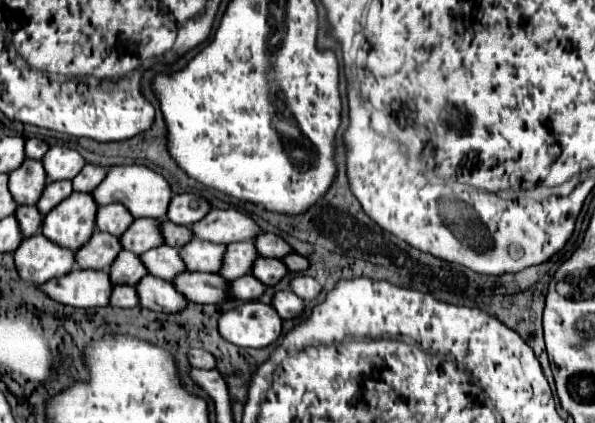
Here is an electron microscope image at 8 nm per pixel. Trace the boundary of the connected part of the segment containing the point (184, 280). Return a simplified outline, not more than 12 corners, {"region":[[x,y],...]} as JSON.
{"region":[[178,273],[172,285],[190,303],[224,303],[214,273]]}

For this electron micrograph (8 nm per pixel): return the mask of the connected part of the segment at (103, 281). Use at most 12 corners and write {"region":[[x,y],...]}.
{"region":[[74,267],[38,289],[62,305],[108,305],[106,271]]}

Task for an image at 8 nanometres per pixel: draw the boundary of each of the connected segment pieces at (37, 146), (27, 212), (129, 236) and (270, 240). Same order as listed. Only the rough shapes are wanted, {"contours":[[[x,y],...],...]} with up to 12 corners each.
{"contours":[[[28,139],[24,151],[30,159],[42,159],[48,145]],[[34,205],[16,207],[16,219],[24,237],[40,229],[42,217]],[[136,219],[120,245],[136,255],[164,243],[158,219]],[[256,235],[254,247],[260,257],[282,259],[292,251],[282,237]]]}

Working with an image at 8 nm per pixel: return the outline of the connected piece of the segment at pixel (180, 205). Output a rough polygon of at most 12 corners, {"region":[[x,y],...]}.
{"region":[[174,195],[168,219],[192,225],[208,213],[208,203],[192,207],[192,195]]}

